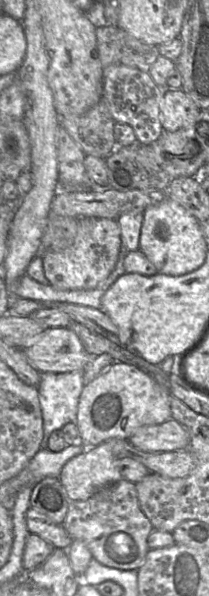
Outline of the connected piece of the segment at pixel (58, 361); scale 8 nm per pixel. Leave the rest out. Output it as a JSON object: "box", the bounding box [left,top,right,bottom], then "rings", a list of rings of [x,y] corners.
{"box":[22,327,91,373],"rings":[[[68,327],[48,328],[34,344],[22,350],[40,373],[84,370],[91,359],[79,337]]]}

